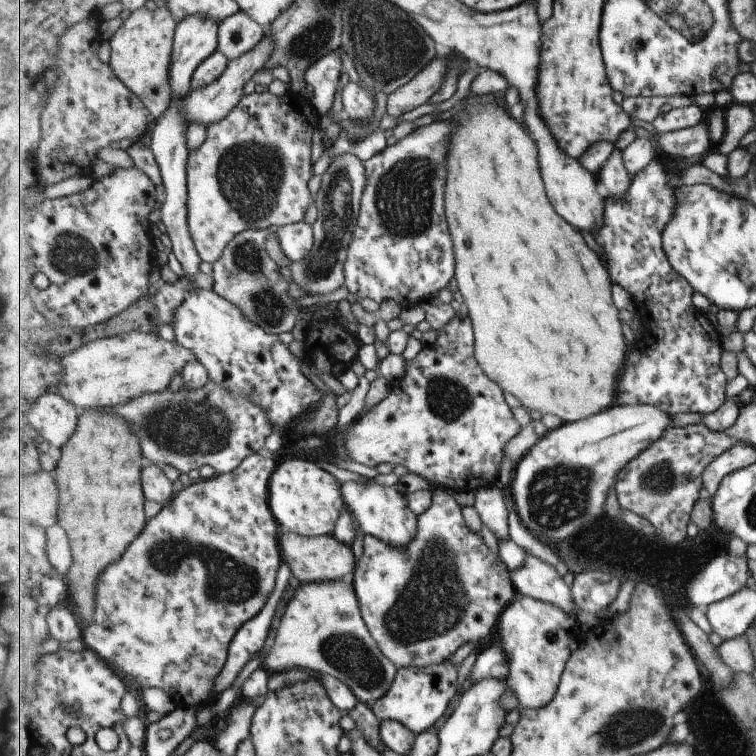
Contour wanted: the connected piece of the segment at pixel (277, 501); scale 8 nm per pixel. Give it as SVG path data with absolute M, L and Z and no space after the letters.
M287 460L275 470L270 486L270 506L280 533L296 533L303 537L334 535L336 523L345 509L343 486L329 472L311 460Z

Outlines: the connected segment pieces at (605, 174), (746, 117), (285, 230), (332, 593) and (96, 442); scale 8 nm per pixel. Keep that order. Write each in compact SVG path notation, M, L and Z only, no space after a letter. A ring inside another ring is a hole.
M616 149L612 158L604 165L597 176L599 186L605 196L613 199L623 199L631 189L632 176L624 166L622 150Z
M733 102L725 115L725 138L721 144L714 147L717 153L731 155L739 140L755 128L755 116L751 106Z
M307 222L279 227L276 236L285 255L293 261L303 261L313 249L314 229Z
M315 582L301 584L296 596L290 600L288 608L282 616L278 626L278 633L272 649L264 660L265 670L271 675L279 675L304 669L315 674L330 675L339 678L347 684L361 703L367 706L384 698L392 689L393 682L397 679L399 668L380 650L368 624L361 615L360 602L357 599L353 583L340 582Z
M91 408L80 412L75 435L58 454L57 466L53 470L61 498L57 524L67 532L73 556L73 565L66 578L67 586L77 611L88 625L92 623L97 607L96 588L100 577L110 565L123 558L125 550L148 525L143 508L147 498L141 480L142 457L143 450L139 438L132 432L132 427L129 427L124 419L115 417L112 413L105 413L104 408Z

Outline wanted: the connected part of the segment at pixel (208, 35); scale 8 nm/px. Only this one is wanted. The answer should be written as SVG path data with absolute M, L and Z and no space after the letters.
M197 14L195 17L188 17L179 22L172 51L172 102L185 97L192 90L192 79L196 71L217 52L219 30L219 22L216 19L208 18L208 15Z

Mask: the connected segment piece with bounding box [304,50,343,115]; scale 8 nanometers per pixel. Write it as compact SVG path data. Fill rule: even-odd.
M334 50L333 53L321 58L314 66L311 66L304 76L306 82L313 87L314 96L311 101L314 106L317 106L321 115L329 115L331 112L331 106L339 90L341 70L343 70L343 62Z

